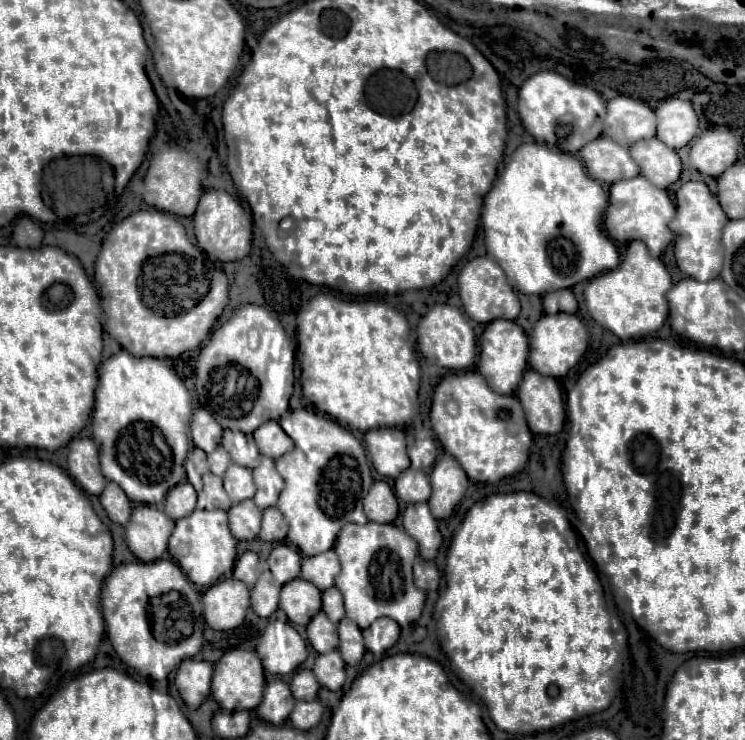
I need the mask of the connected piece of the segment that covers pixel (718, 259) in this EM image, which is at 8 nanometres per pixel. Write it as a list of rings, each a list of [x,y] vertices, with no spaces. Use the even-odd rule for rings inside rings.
[[[687,181],[683,183],[677,193],[677,215],[669,223],[669,229],[677,235],[675,237],[675,261],[677,267],[697,279],[697,281],[709,281],[715,279],[723,265],[723,245],[721,245],[721,233],[729,217],[723,213],[717,197],[707,189],[703,181]]]

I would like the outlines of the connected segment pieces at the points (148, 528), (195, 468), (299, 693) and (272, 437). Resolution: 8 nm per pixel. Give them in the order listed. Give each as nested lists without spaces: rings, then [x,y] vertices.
[[[139,505],[133,509],[131,521],[127,525],[127,547],[141,561],[155,561],[167,551],[167,541],[173,527],[175,521],[163,511],[151,505]]]
[[[197,447],[191,449],[191,451],[189,451],[189,457],[187,457],[187,461],[185,461],[185,471],[187,471],[189,483],[199,491],[199,489],[203,487],[201,477],[203,477],[203,473],[209,471],[205,451],[201,451],[201,449],[197,449]]]
[[[309,669],[297,671],[291,679],[291,689],[293,689],[293,697],[297,701],[313,701],[319,691],[319,685],[317,685],[317,679],[313,677],[313,671],[309,671]]]
[[[267,421],[263,423],[255,433],[255,443],[259,447],[259,451],[267,457],[279,459],[281,455],[285,455],[287,451],[293,449],[293,441],[291,437],[279,427],[277,421]]]

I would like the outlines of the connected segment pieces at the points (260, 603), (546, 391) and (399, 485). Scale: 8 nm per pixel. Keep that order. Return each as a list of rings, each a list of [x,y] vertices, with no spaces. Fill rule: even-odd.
[[[265,569],[259,581],[255,583],[255,587],[251,589],[251,609],[259,617],[273,615],[279,603],[279,589],[281,587],[273,581],[273,575],[269,573],[269,569]]]
[[[527,369],[517,389],[517,397],[525,409],[525,417],[533,433],[555,435],[563,429],[565,405],[557,379]]]
[[[407,469],[395,479],[395,495],[405,503],[419,503],[427,501],[431,495],[429,477],[423,471]]]

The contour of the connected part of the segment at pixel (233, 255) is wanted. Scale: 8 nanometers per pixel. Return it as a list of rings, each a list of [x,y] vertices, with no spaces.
[[[207,189],[193,215],[197,247],[219,261],[239,261],[251,251],[251,217],[243,211],[241,203],[223,189]]]

